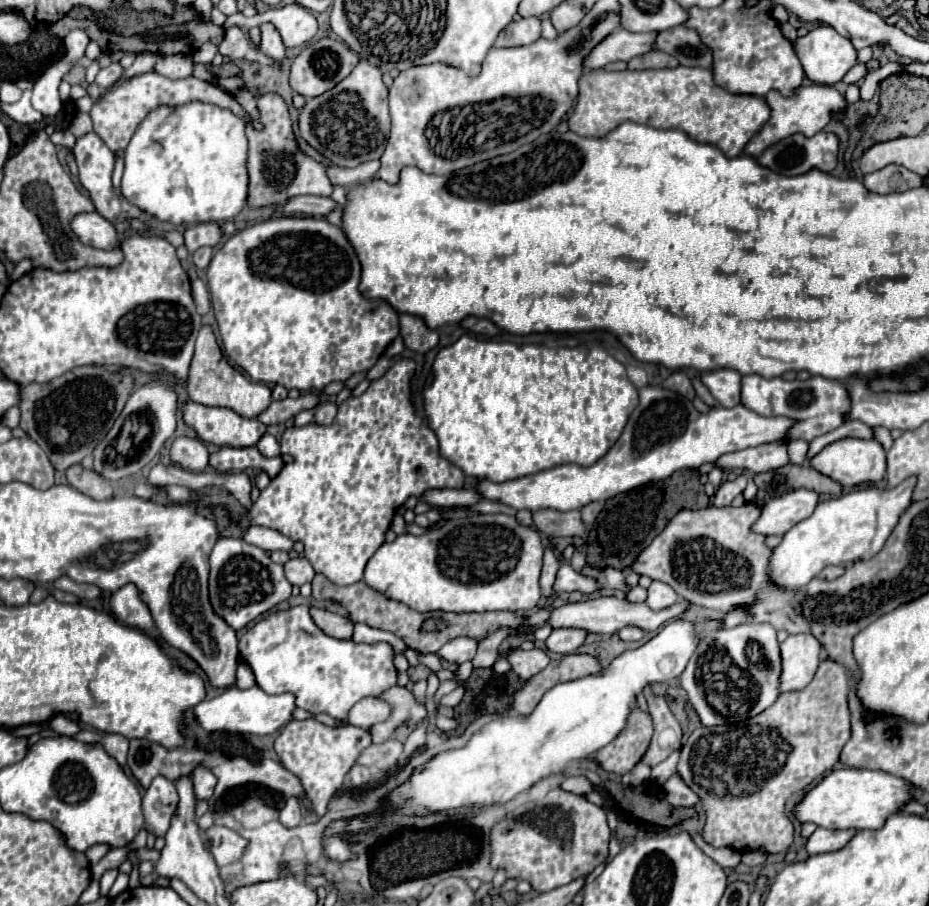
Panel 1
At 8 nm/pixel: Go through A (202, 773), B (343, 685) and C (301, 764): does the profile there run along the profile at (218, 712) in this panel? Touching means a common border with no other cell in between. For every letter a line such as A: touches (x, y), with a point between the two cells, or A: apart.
A: apart
B: touches (277, 693)
C: touches (285, 724)

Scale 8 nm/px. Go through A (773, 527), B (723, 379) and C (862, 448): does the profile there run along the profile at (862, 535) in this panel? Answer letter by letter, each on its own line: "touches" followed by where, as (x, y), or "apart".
A: touches (804, 519)
B: apart
C: touches (867, 483)

